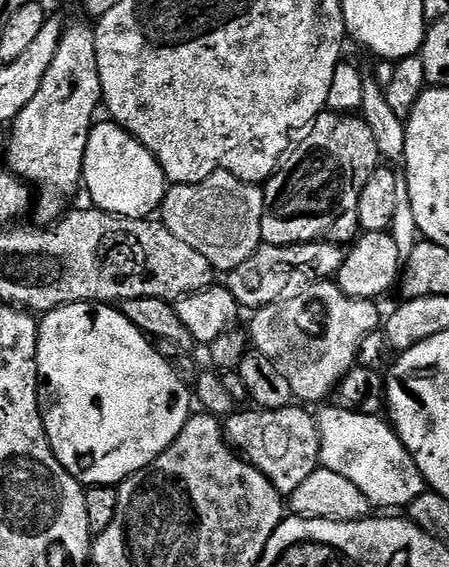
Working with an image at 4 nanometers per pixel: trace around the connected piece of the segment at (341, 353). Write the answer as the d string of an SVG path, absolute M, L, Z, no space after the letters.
M332 279L309 285L312 285L309 289L304 289L301 293L293 292L272 305L263 305L251 314L250 341L255 352L266 355L266 359L270 359L270 363L282 371L283 377L290 383L293 398L300 403L320 401L323 397L331 398L340 380L357 364L358 350L366 335L377 332L382 325L382 313L380 317L376 301L346 295Z

